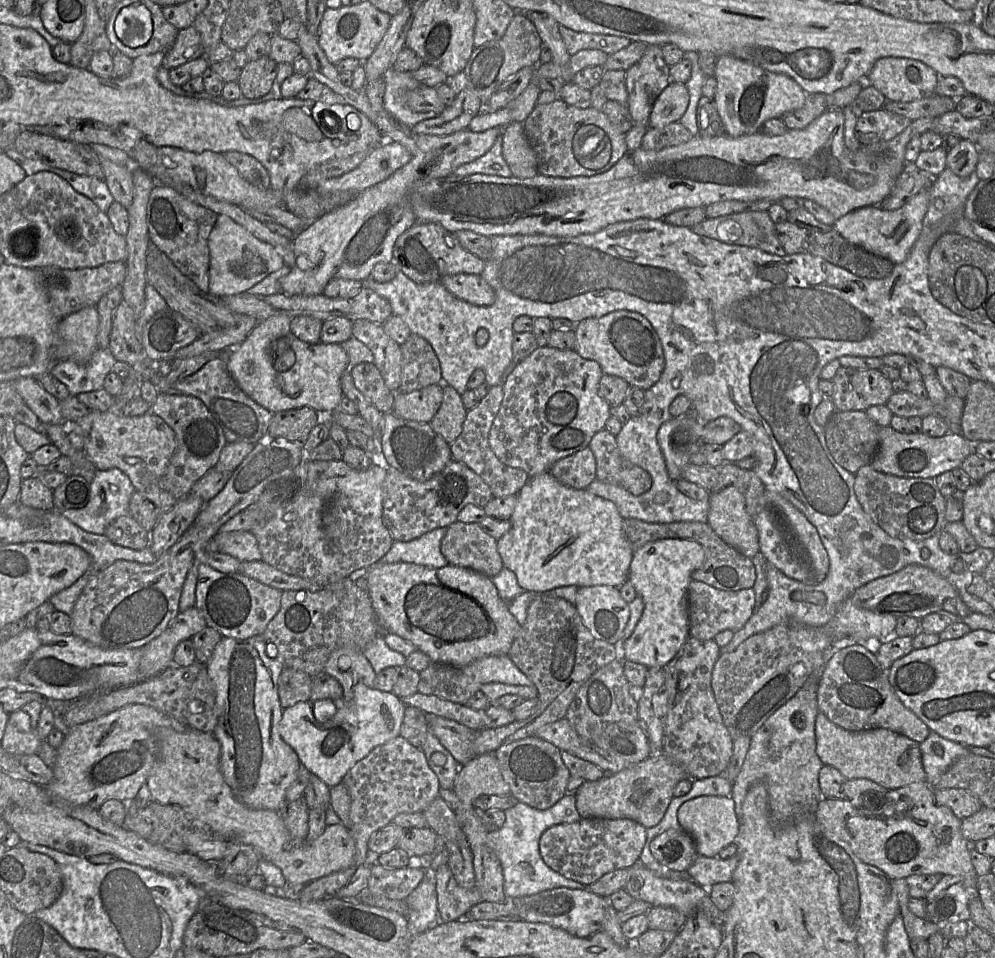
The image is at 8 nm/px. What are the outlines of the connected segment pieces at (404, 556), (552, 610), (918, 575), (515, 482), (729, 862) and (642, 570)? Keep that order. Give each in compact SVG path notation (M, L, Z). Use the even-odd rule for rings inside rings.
M437 528L411 541L394 541L390 550L377 563L365 568L366 574L377 565L399 562L431 568L447 566L449 563L440 549L445 532L446 528Z
M541 595L530 604L526 621L508 655L536 686L537 708L524 720L478 731L473 743L476 757L494 752L504 744L532 736L538 728L564 719L579 688L596 670L616 658L616 646L594 637L583 624L575 605L561 597Z
M918 564L908 565L894 574L862 585L853 592L850 599L855 605L865 609L891 613L897 618L913 617L920 621L928 614L939 611L950 612L960 619L964 619L972 613L961 599L958 591L947 579L930 568Z
M497 384L490 387L488 393L479 400L478 404L467 410L462 431L450 444L452 460L464 463L475 472L489 486L494 497L517 495L530 478L524 470L502 463L489 446L489 432L500 409L502 399L502 385Z
M736 854L728 859L698 855L687 871L692 881L710 889L714 884L732 881L737 865Z
M662 539L633 552L628 582L644 602L644 610L632 635L622 642L626 660L647 668L663 668L689 637L687 593L691 574L705 560L703 547L687 539Z

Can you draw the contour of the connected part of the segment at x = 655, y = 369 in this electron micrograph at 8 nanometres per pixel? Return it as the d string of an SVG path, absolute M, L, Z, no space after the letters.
M618 310L599 318L587 318L574 326L574 350L585 359L597 362L604 374L624 379L630 387L644 391L660 378L665 357L662 343L651 323L641 314Z

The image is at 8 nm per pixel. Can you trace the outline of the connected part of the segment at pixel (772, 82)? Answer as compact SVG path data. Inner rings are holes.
M731 55L718 57L713 77L717 81L713 101L725 134L731 137L754 134L766 120L797 110L806 100L807 93L791 77L764 70Z

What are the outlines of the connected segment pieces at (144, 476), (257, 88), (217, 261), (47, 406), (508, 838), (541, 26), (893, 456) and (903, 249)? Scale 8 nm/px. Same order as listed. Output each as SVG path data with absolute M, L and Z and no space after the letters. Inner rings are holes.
M90 410L75 423L68 424L67 428L68 426L72 426L72 428L83 436L83 450L96 469L99 471L112 468L120 469L129 477L135 491L139 492L155 506L158 517L160 514L169 511L177 503L178 500L173 495L159 487L159 480L164 475L176 450L175 433L162 418L153 414L151 411L142 416L124 416L120 411L116 410L105 412Z
M268 56L248 61L237 80L241 95L255 99L268 94L273 89L277 72L277 63Z
M218 215L208 239L210 266L209 291L216 297L238 295L284 267L283 257L275 247L253 236L226 215Z
M19 378L12 384L42 424L63 424L60 401L48 393L37 378Z
M575 793L566 794L548 809L539 810L525 803L518 802L512 808L504 811L505 822L503 826L487 834L487 845L498 857L504 877L504 893L507 899L530 896L544 890L558 887L571 889L589 889L588 886L568 879L551 869L541 857L539 851L540 837L551 826L577 822L581 819L576 809Z
M514 9L515 15L527 17L535 25L542 42L552 53L552 62L565 66L569 63L571 55L568 53L559 32L559 23L549 14L537 11Z
M890 425L879 428L879 448L870 465L879 472L906 478L935 478L960 468L964 459L974 452L974 445L961 432L948 432L941 437L924 433L900 433Z
M925 189L897 210L886 211L878 205L862 207L837 219L832 228L850 243L899 264L907 258L921 234L929 199L930 189Z

